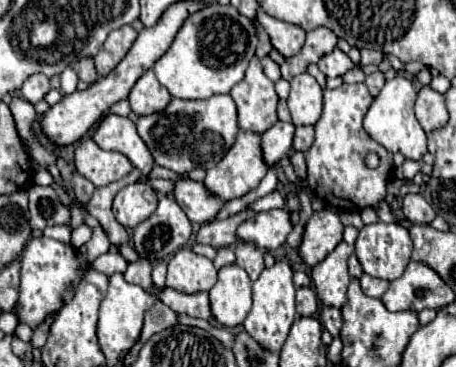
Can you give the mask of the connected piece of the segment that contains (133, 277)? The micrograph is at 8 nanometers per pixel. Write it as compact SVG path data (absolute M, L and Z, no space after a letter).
M138 259L138 261L134 261L134 263L128 265L128 269L124 271L124 279L126 279L128 283L140 285L140 287L142 287L144 291L148 291L148 293L160 293L158 289L154 289L150 273L152 273L150 261L148 261L148 259Z

